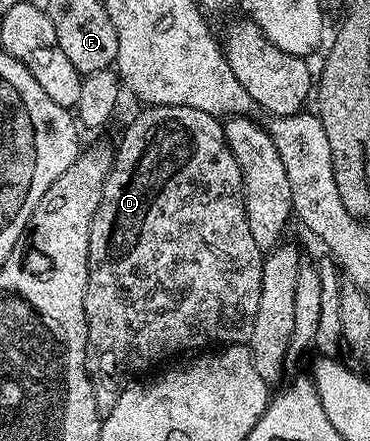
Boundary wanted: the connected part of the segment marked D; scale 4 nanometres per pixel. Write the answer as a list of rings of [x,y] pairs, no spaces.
[[[150,105],[142,108],[142,113],[130,123],[121,137],[121,146],[115,149],[113,168],[103,187],[103,199],[91,219],[89,232],[89,274],[87,275],[87,295],[85,296],[85,314],[87,315],[87,351],[85,366],[95,391],[95,407],[102,415],[109,413],[119,395],[125,390],[127,379],[133,379],[136,373],[173,357],[176,353],[185,353],[188,349],[209,347],[228,347],[243,345],[251,339],[255,327],[255,311],[259,311],[261,294],[261,262],[263,251],[251,236],[251,227],[247,223],[245,210],[245,184],[239,163],[225,141],[225,127],[218,118],[207,111],[182,105]]]

